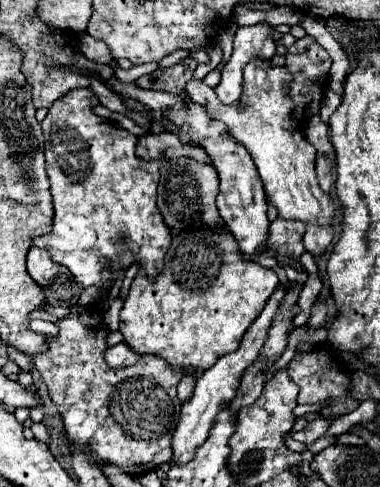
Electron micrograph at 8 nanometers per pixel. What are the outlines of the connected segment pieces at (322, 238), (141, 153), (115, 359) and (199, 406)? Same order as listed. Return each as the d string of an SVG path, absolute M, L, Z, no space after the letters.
M307 224L303 244L305 244L305 250L315 256L315 262L319 262L319 258L325 254L325 250L331 246L331 242L333 242L333 232L329 226Z
M147 132L147 134L141 134L137 138L137 156L143 158L143 160L187 156L187 158L195 158L199 162L211 164L211 160L203 152L203 148L191 146L191 144L183 144L175 134L169 134L169 132L161 132L161 134Z
M119 342L107 350L109 352L105 352L105 360L111 368L127 368L139 360L139 356L125 342Z
M277 288L277 290L275 290L275 294L269 298L269 302L267 302L267 306L263 308L263 312L259 314L259 318L257 318L257 320L251 324L251 328L245 332L239 350L235 350L233 354L223 356L215 366L211 366L209 370L205 370L205 372L197 378L193 398L183 404L181 420L179 420L177 430L175 430L175 434L173 434L173 462L175 462L175 464L179 464L179 466L181 466L181 464L187 464L187 462L193 458L195 450L207 440L207 434L209 434L209 430L211 430L211 426L213 426L213 420L215 420L217 412L221 410L223 402L229 402L229 400L235 396L235 390L237 390L237 386L239 386L239 382L241 382L241 374L245 372L247 366L251 366L251 360L255 360L255 356L259 354L263 342L267 340L267 332L269 332L269 326L271 326L271 320L273 320L273 316L275 316L275 312L277 312L279 300L283 298L283 292L285 292L285 288Z

